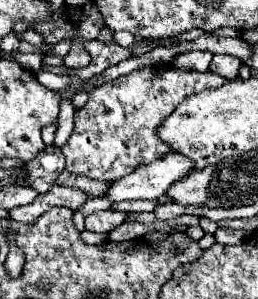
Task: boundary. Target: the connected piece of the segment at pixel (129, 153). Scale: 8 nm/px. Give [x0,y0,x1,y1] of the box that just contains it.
[62,65,228,181]

